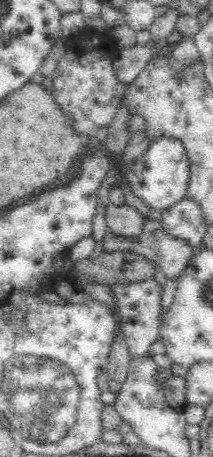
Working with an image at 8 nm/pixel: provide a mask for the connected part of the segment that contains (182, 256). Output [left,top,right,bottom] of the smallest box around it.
[104,230,196,279]

